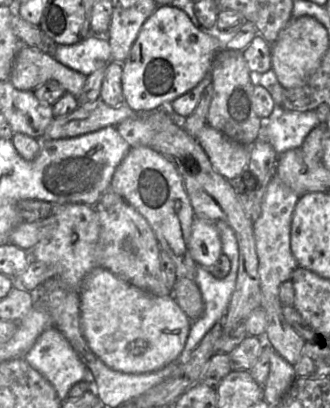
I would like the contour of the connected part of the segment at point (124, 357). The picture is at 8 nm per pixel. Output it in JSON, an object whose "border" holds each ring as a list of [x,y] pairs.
{"border":[[[102,267],[92,269],[82,280],[79,291],[80,324],[91,351],[109,368],[128,374],[160,370],[182,352],[192,321],[173,296],[159,297],[135,287]]]}

